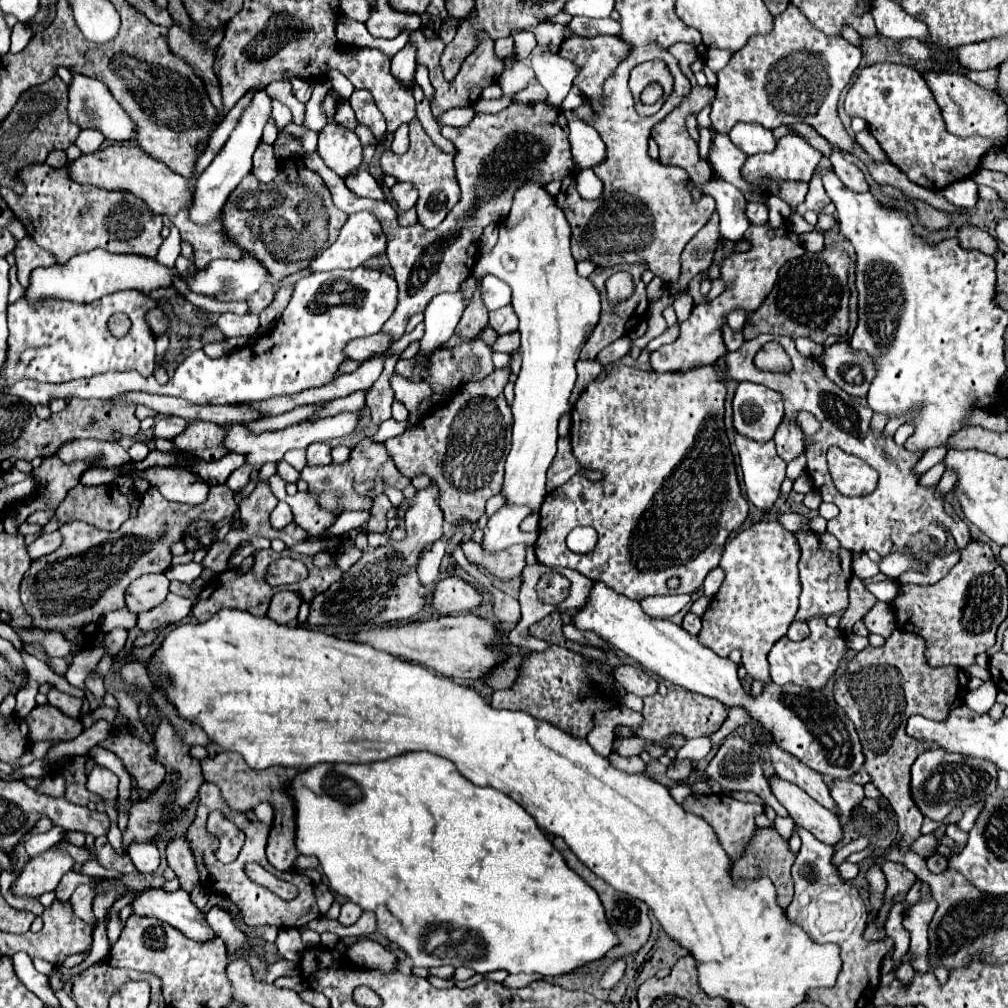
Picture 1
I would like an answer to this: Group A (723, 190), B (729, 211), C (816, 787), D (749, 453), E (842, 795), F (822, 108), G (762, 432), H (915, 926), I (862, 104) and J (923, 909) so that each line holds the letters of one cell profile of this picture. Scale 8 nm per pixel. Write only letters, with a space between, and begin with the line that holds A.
A B
C
D
E
F
G
H J
I

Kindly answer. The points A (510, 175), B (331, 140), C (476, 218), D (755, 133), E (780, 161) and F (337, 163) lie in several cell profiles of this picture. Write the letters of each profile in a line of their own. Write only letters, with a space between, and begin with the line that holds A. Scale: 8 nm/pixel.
A C
B F
D
E

